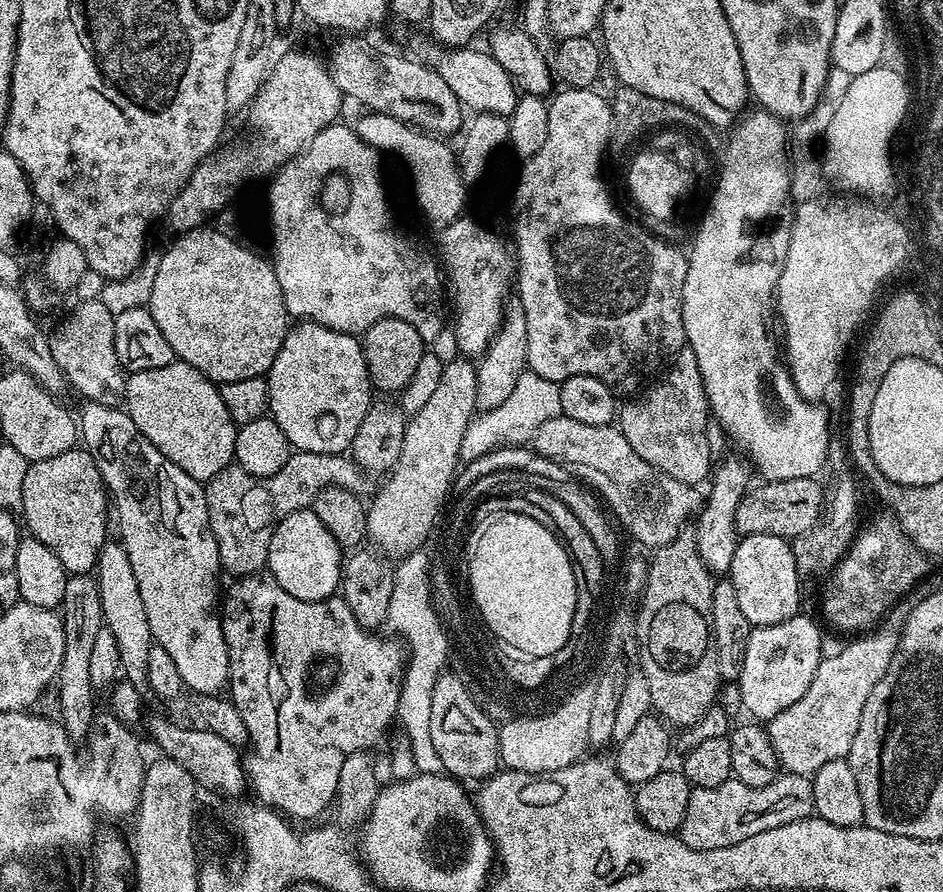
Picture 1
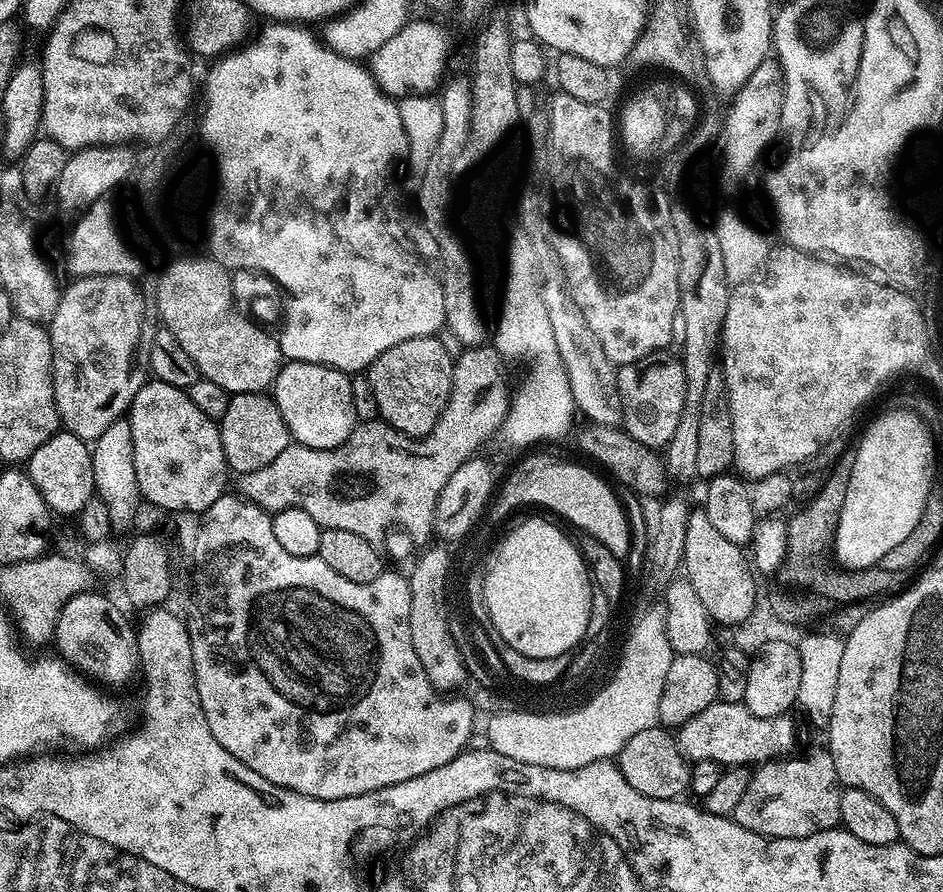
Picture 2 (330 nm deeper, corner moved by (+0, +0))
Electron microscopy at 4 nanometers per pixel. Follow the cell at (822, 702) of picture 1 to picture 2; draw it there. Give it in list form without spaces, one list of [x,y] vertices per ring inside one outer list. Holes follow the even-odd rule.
[[[717,702],[706,706],[702,714],[690,718],[678,730],[680,749],[689,761],[713,760],[725,766],[759,766],[767,761],[784,758],[796,744],[796,728],[791,715],[758,718],[743,704]]]

